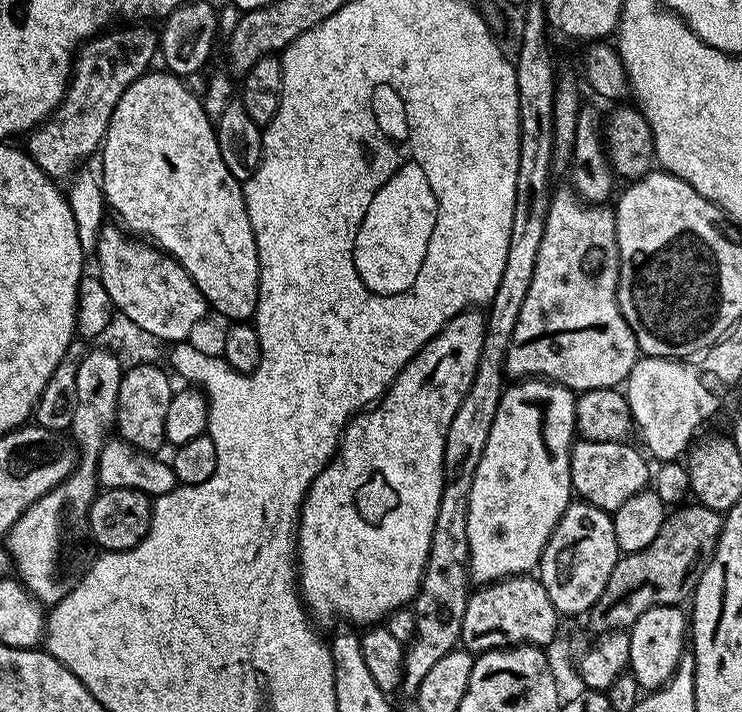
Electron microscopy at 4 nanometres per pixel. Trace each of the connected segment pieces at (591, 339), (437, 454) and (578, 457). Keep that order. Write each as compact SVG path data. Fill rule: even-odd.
M570 186L557 187L552 193L550 210L546 218L546 234L542 234L542 246L538 246L538 262L534 262L534 279L530 281L530 290L526 293L526 302L522 302L522 314L518 314L518 326L516 338L506 354L505 373L512 378L543 378L551 380L554 384L560 384L563 388L571 388L573 393L598 390L599 388L615 389L623 385L632 367L638 359L636 339L626 322L626 318L620 309L618 300L618 286L620 285L620 247L616 237L616 214L611 207L602 204L590 204L581 200Z
M480 310L460 312L454 318L450 318L450 322L446 322L446 326L437 336L423 344L420 347L420 353L396 375L396 381L388 387L388 391L376 401L375 405L349 420L348 427L344 429L344 434L340 437L340 447L337 448L336 455L316 475L315 482L308 487L308 496L300 508L298 525L298 587L309 613L317 621L344 620L340 622L347 622L352 626L361 626L360 624L376 626L387 621L392 612L411 605L416 595L420 593L420 583L426 570L426 558L430 554L430 538L434 538L434 518L438 518L438 502L442 498L446 434L478 370L478 354L482 354L482 338L486 334L484 317L485 313Z
M583 438L573 443L570 454L572 490L583 503L593 504L604 512L613 514L624 502L649 487L649 461L639 447L636 449L628 443L619 440L590 441Z

